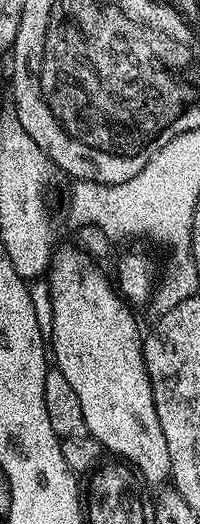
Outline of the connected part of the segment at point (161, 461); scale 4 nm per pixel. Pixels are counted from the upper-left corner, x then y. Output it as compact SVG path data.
M71 245L54 250L49 266L49 284L53 303L49 353L54 368L59 369L73 386L85 415L87 432L103 444L108 454L116 453L119 459L134 467L148 486L162 486L162 481L166 482L171 475L169 447L165 443L165 431L161 431L161 419L157 419L157 407L153 403L153 391L143 358L141 329L139 333L139 325L131 314L132 306L123 300L112 278L110 281L103 274L102 267L89 254Z

